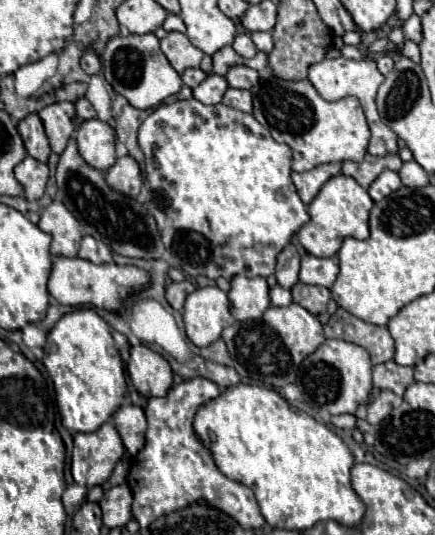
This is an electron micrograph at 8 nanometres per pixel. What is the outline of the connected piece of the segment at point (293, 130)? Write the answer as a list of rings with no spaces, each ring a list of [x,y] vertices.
[[[267,75],[261,79],[261,85],[251,91],[253,93],[253,117],[271,131],[273,139],[279,143],[287,143],[293,149],[293,171],[309,171],[321,163],[331,163],[331,161],[361,161],[367,153],[367,143],[369,143],[369,127],[361,109],[361,103],[357,97],[345,97],[335,103],[325,101],[317,89],[309,81],[281,81],[273,75]]]

